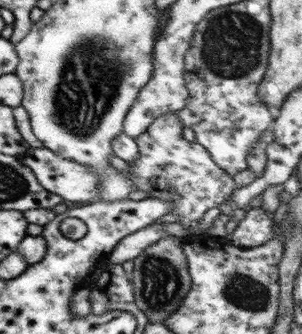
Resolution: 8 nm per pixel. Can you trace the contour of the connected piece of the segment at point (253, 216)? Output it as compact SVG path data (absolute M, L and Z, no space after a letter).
M248 208L237 227L227 235L227 239L240 248L263 245L275 237L274 222L276 221L273 221L272 215L263 208Z

